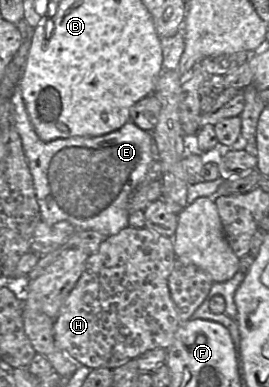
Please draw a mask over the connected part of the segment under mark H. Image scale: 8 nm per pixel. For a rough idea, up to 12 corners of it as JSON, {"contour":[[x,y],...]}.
{"contour":[[128,226],[87,258],[57,345],[111,370],[182,324],[173,238]]}

